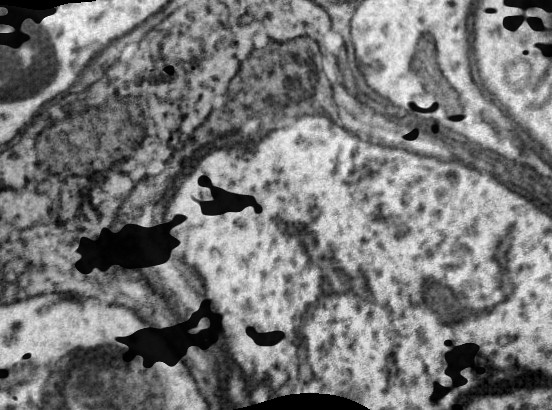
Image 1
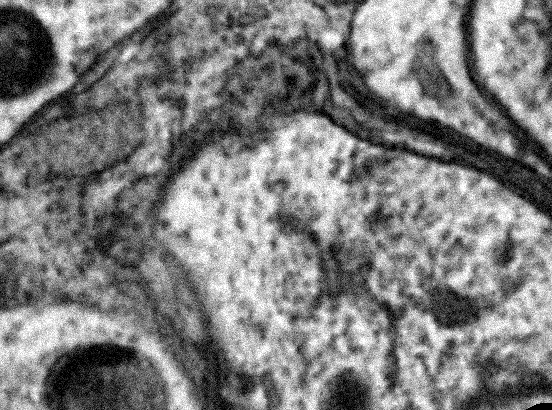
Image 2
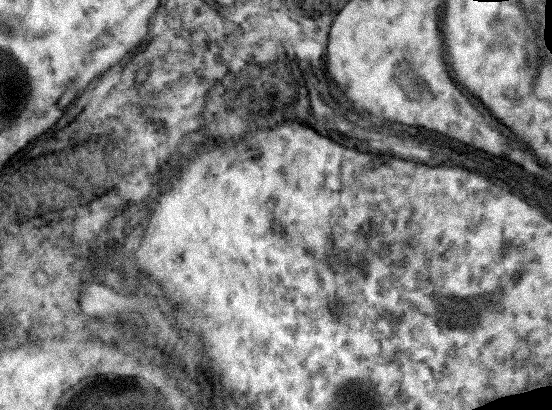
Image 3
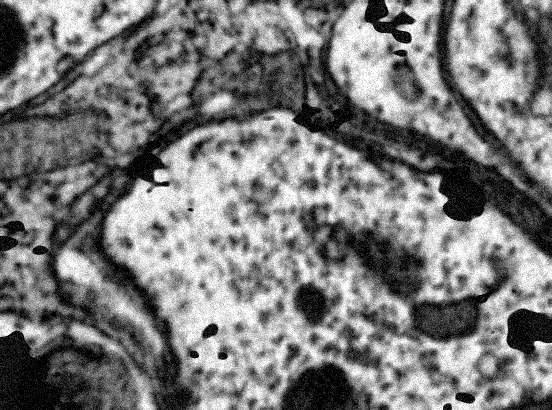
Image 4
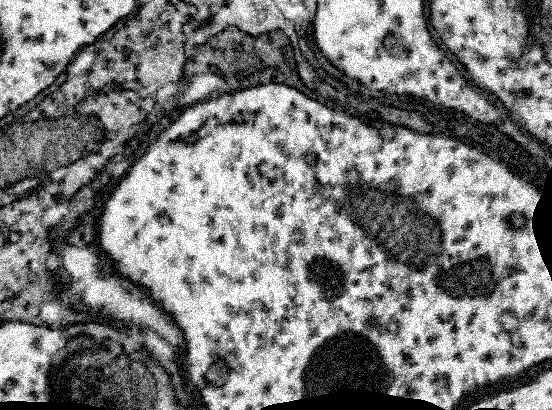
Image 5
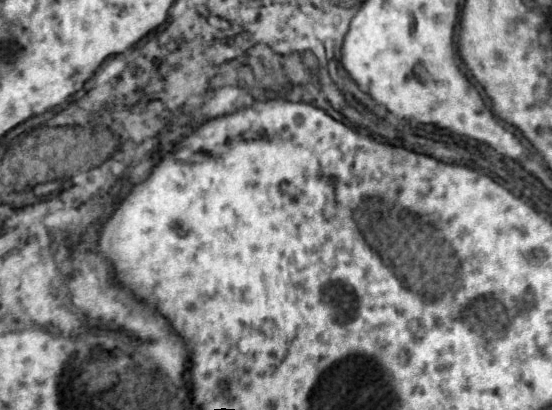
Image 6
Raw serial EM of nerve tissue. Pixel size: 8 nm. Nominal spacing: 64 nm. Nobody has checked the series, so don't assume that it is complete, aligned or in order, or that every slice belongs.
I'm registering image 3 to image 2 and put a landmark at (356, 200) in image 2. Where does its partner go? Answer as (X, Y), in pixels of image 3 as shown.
(347, 210)

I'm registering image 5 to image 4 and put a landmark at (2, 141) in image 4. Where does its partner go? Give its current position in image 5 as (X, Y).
(2, 146)

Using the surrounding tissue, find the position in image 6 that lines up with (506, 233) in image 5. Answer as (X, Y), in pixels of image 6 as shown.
(522, 268)

